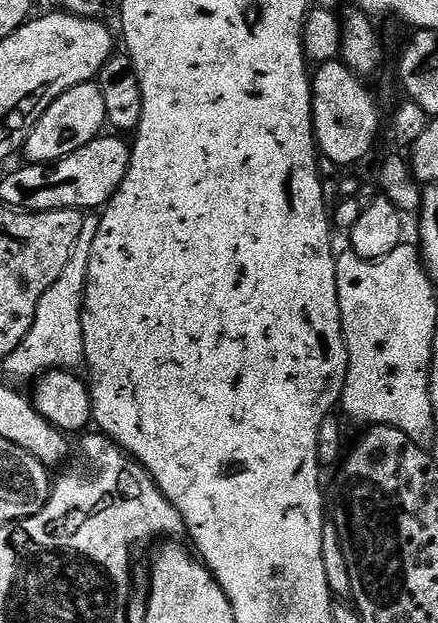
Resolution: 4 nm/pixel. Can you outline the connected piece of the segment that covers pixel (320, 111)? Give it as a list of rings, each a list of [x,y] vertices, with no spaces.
[[[326,61],[315,70],[312,83],[312,128],[316,143],[321,154],[324,153],[336,165],[352,165],[360,161],[372,149],[376,136],[380,133],[380,109],[367,89],[365,82],[357,77],[352,70],[344,66],[343,61]]]

